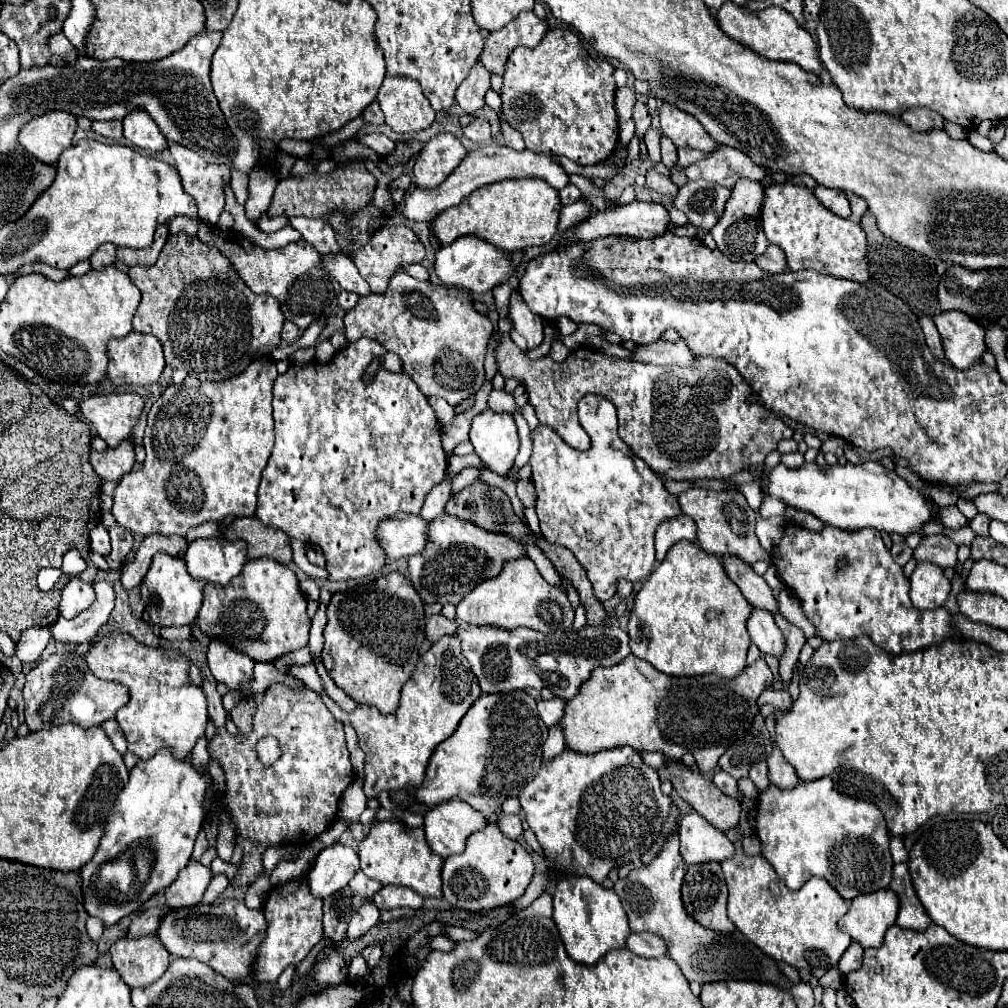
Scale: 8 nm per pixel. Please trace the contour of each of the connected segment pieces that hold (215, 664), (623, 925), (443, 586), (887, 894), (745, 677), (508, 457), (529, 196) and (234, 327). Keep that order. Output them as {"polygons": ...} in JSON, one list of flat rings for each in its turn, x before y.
{"polygons":[[[211,638,207,650,207,664,219,682,225,682,229,690,243,696,241,684,245,684,253,676,251,674,255,666,253,658,249,658,247,654,239,652,233,646,227,646,221,638]],[[571,874,571,876,563,876,557,882,555,892,553,892,553,920,555,920,557,928,559,928,559,934,563,938,563,944,567,948,567,952,571,954,571,958,575,962,581,962,581,964,595,964,609,950,623,948,625,938,631,934,627,914,625,914,625,910,621,906,621,900,613,892,613,888,603,888,601,884,597,884,589,876,573,876]],[[441,514,429,524,425,550,413,554,409,558,411,582,423,602,439,602,439,604,457,604,473,586,483,582,485,578,493,578,501,572,501,566,507,560,515,560,525,556,525,546,507,534,485,532,473,522,459,520,457,516]],[[877,890,861,894,851,900,849,912,839,920,843,932,861,942,863,948,877,948,889,926,895,924,899,912,899,898,893,890]],[[629,656,625,662,609,666,609,668,597,668,589,676,587,682,581,684,579,694,567,702,565,716,561,720,567,748,577,750,583,754,595,754,601,750,609,750,615,746,633,746,635,750,655,750,665,754,671,760,679,760,685,752,691,752,695,756,695,764,701,772,711,772,717,768,717,760,721,754,727,752,727,748,745,736,745,732,751,728,759,706,757,698,763,690,767,690,773,682,773,674,765,662,763,656,759,656,751,666,747,666,739,676,727,680,719,678,715,674,705,676,691,676,691,678,673,678,667,674,661,674,659,670,653,670,653,666,637,656]],[[485,410,481,414,477,414,471,422,471,432,469,432,469,440,471,444,475,446,475,452,477,456,489,466,489,470,505,476,511,466,513,466,513,460,519,452,519,434,517,434,517,426,515,426,515,420,509,412,493,412,493,410]],[[509,178,473,190,459,206,443,210,431,224,439,244,449,244,459,236,473,234,499,250,515,252,529,246,545,246,557,232,561,202,555,188,541,178]],[[171,234,153,266,131,266,127,274,143,296,133,318,133,330,159,338,163,342,165,362,173,370,183,368,201,382,227,380,241,374,255,358,271,356,281,340,285,318,277,298,251,292,219,248,201,242,197,236]]]}

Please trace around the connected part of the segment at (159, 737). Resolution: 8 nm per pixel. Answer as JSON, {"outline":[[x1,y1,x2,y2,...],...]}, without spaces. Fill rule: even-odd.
{"outline":[[113,632,93,642,87,652,87,662,93,674,125,684,131,692,129,704,117,710,117,724,125,734,131,754,141,760,155,756,161,748,169,748,177,760,191,754,197,738,205,732,209,714,201,686,193,686,187,678,189,658,179,652,149,648,125,632]]}

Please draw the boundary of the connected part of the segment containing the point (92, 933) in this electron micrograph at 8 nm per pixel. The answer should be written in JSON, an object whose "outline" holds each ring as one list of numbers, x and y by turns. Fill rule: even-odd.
{"outline":[[89,918,87,920,87,934,93,942,99,942,99,938,103,934,103,922,99,918]]}

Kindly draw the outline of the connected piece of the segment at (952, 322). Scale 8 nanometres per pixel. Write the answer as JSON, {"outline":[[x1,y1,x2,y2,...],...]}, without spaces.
{"outline":[[949,310,935,316,935,326,941,334,945,358,959,370,967,370,981,360,985,346,985,330,961,310]]}

